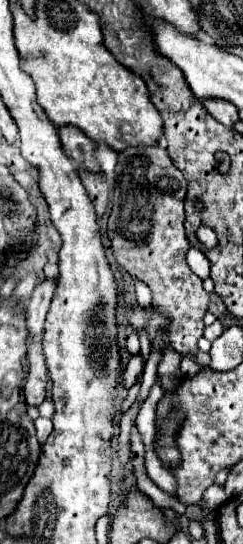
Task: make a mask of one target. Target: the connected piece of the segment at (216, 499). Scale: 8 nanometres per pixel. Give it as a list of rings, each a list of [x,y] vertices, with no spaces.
[[[212,485],[210,489],[206,489],[204,503],[206,503],[208,509],[212,509],[212,511],[218,509],[222,505],[222,501],[226,501],[226,493],[224,493],[224,489],[220,485]]]

